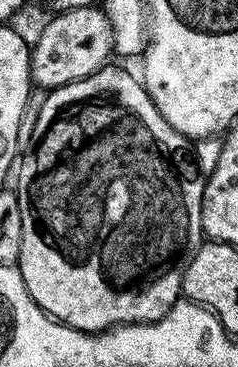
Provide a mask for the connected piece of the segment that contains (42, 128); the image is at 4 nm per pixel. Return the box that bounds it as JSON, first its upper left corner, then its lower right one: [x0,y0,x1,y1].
[17,66,205,332]

